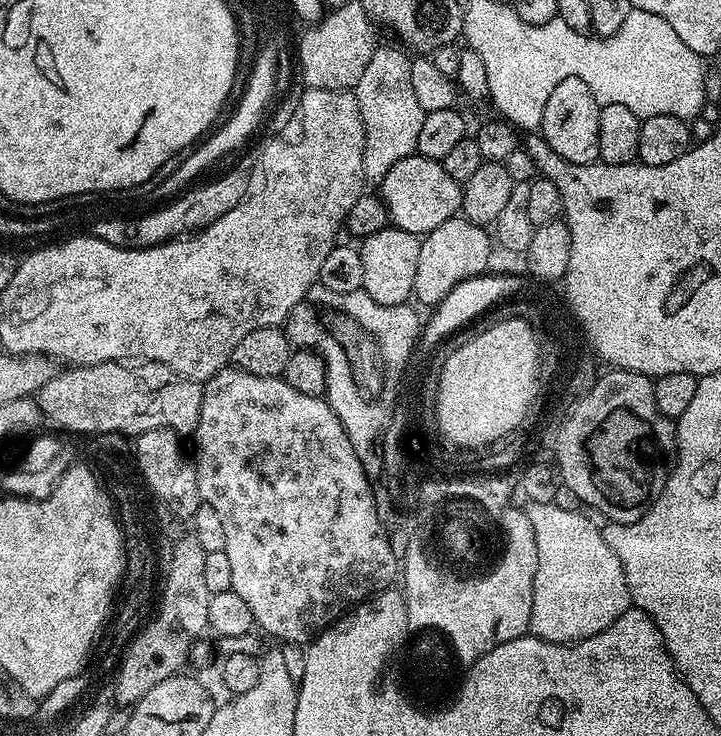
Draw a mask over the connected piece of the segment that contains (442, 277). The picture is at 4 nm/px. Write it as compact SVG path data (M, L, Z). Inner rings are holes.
M463 215L450 217L442 226L430 230L420 241L418 270L414 274L413 297L429 306L437 306L459 283L489 271L494 240L489 229L483 224L465 220Z

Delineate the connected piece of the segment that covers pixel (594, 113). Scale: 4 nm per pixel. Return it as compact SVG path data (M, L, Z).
M562 78L562 82L550 90L550 98L546 98L539 135L550 146L550 150L558 154L558 158L566 158L566 162L575 164L595 164L600 160L598 118L601 107L582 78Z

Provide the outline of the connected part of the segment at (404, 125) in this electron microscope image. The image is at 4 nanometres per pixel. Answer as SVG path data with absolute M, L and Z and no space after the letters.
M379 45L352 89L362 114L363 172L365 179L372 184L378 184L395 162L416 152L419 131L425 121L426 112L419 105L411 85L411 59L405 51L396 48Z

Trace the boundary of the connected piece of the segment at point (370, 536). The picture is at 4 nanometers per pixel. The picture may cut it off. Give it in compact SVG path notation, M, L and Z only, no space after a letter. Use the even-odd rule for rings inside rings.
M235 366L223 368L218 374L214 374L209 380L203 381L202 387L202 414L198 414L198 426L194 433L194 441L196 440L196 456L194 455L194 467L196 469L196 477L198 478L198 490L200 491L200 499L205 504L214 506L214 510L218 513L218 518L222 522L222 530L226 534L226 546L223 552L226 558L230 558L230 567L232 569L234 582L232 583L232 591L238 593L239 596L246 602L246 606L250 606L250 614L252 615L255 627L261 633L269 632L274 639L280 640L284 644L299 644L307 645L317 634L324 631L332 624L335 624L341 616L345 615L349 610L356 607L357 604L365 603L365 600L378 592L384 591L385 588L393 587L394 581L398 576L398 552L392 549L392 544L388 541L389 533L385 529L385 524L379 520L380 508L376 496L372 493L373 481L368 476L366 470L363 469L362 462L359 461L358 454L355 453L354 446L351 445L351 440L347 436L346 430L343 428L342 422L339 421L338 415L335 414L328 401L324 396L311 396L310 394L302 394L299 390L294 390L294 386L290 386L278 376L259 376L258 374L250 374L246 370Z

